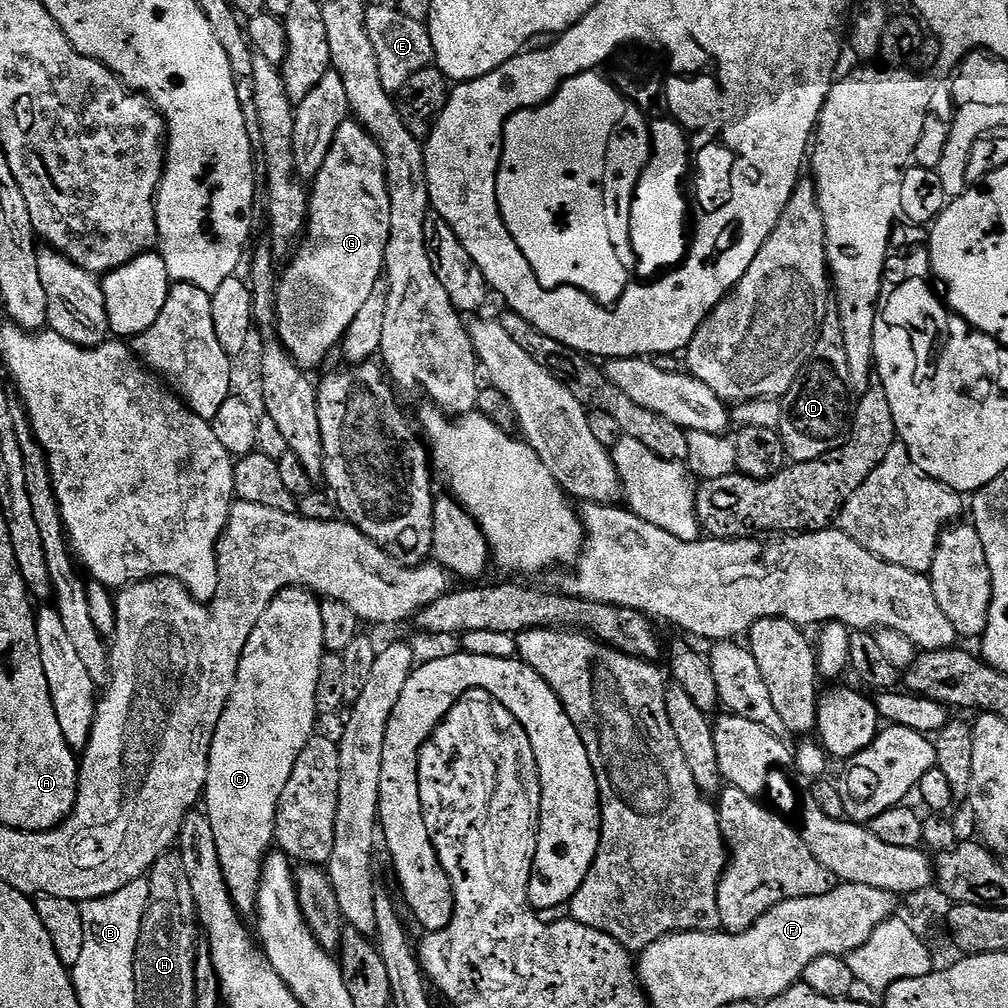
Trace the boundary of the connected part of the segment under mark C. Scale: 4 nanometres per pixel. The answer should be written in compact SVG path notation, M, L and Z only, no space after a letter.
M283 588L272 599L246 642L232 696L218 722L208 755L208 783L204 786L202 808L210 822L210 830L214 830L214 844L218 846L226 886L242 914L256 911L264 858L276 838L276 811L282 790L286 790L286 782L290 782L290 774L302 750L317 731L316 691L322 658L326 654L320 605L316 593L307 588Z

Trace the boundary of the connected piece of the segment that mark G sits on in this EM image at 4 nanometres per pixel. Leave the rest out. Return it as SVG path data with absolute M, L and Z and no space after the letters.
M355 118L344 120L342 126L338 128L338 134L334 136L334 142L330 146L330 154L326 154L326 162L322 162L322 170L318 170L318 174L311 181L308 198L308 227L302 237L302 243L295 249L294 255L291 257L293 260L289 262L288 269L285 272L283 269L282 275L279 277L279 284L276 285L276 326L284 345L286 345L290 355L298 365L307 366L306 364L322 363L327 358L328 351L335 344L337 347L343 341L345 332L358 315L358 310L361 310L362 306L368 301L369 295L373 293L373 287L377 284L380 276L385 275L384 259L386 258L386 246L390 238L390 222L390 190L388 189L388 175L384 169L382 150L376 139L359 121Z

